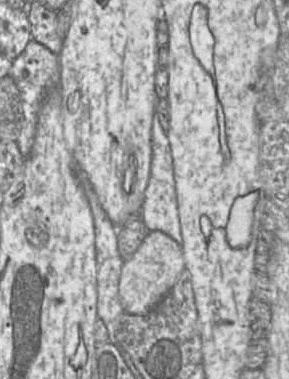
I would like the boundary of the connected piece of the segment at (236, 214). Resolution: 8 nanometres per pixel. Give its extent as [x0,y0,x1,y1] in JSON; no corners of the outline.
[226,193,257,248]

